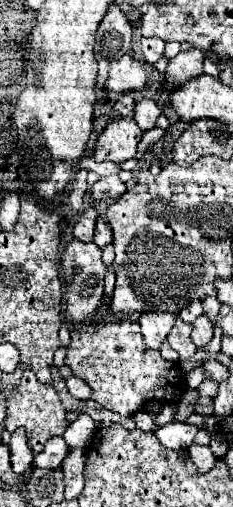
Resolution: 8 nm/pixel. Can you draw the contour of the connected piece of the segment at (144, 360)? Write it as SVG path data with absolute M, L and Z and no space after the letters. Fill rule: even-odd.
M135 317L107 321L89 329L77 327L71 333L65 365L69 365L73 373L93 389L93 399L101 407L117 411L123 417L131 417L149 401L179 401L187 389L179 363L169 363L159 351L145 347L139 321Z

